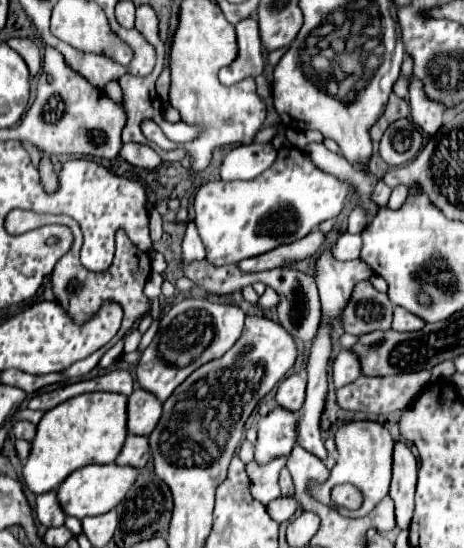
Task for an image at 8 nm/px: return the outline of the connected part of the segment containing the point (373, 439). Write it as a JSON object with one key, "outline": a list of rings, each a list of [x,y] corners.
{"outline":[[[350,421],[346,425],[342,425],[335,433],[335,444],[338,451],[338,461],[330,473],[330,479],[324,483],[310,483],[308,493],[312,499],[318,499],[320,503],[330,503],[330,491],[336,485],[342,483],[350,483],[354,485],[364,501],[362,507],[352,513],[356,517],[366,515],[370,509],[374,509],[388,493],[390,487],[390,471],[392,471],[392,447],[394,447],[394,439],[390,437],[390,433],[374,421]]]}

